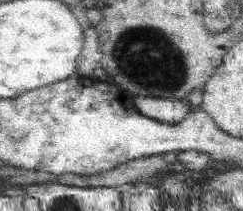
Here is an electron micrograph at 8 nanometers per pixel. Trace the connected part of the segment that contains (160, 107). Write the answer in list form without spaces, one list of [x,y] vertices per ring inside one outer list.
[[[136,97],[133,100],[139,113],[171,126],[180,124],[192,110],[188,104],[183,104],[181,101],[169,101],[169,99],[155,97]]]

